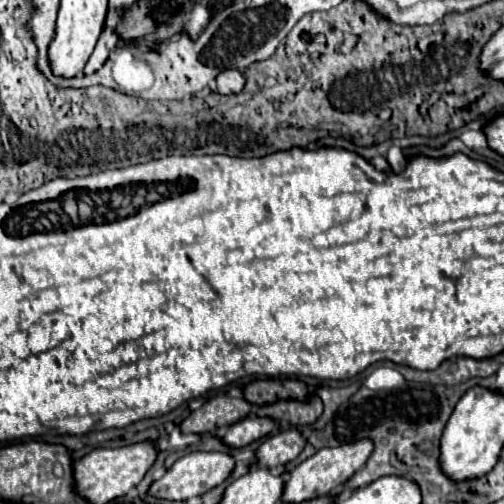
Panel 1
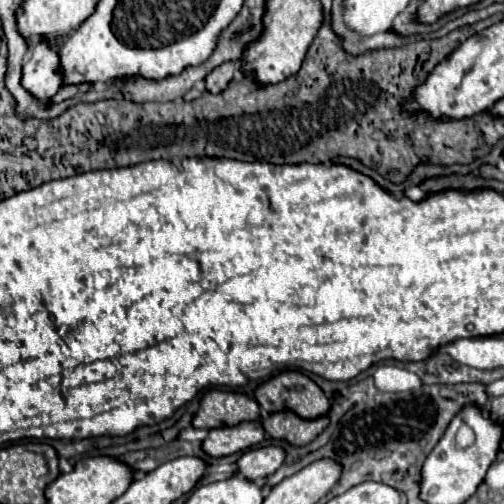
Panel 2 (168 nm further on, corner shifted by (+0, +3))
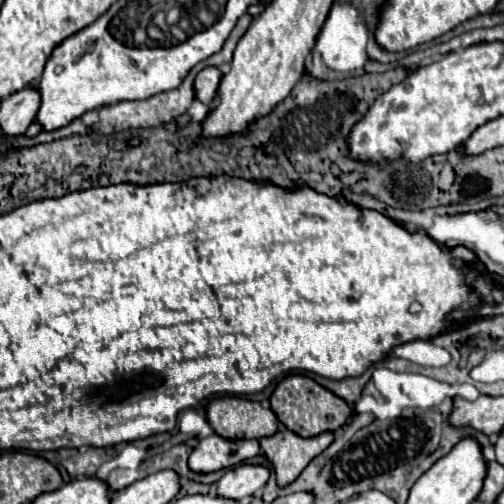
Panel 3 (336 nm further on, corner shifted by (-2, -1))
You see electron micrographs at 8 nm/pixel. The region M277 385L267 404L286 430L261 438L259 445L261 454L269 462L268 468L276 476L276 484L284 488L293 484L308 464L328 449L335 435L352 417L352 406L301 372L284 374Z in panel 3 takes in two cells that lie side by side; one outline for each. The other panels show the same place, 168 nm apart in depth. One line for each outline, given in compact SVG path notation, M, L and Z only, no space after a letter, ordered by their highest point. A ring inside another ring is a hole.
M301 372L284 374L277 385L267 404L286 429L302 438L312 438L323 432L333 432L336 435L352 417L351 405Z
M286 429L280 430L280 432L277 431L270 437L261 438L259 445L261 454L263 453L269 462L268 468L276 476L276 484L280 488L284 488L288 484L293 484L300 477L302 471L308 467L308 464L319 454L322 454L324 450L328 449L334 437L333 432L323 432L312 438L302 438L302 436L298 436L298 434Z

